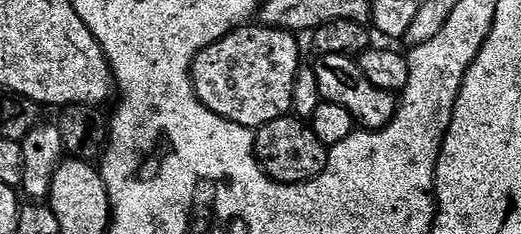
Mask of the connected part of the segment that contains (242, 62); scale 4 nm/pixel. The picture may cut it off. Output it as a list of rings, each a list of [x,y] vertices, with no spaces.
[[[236,27],[220,35],[219,41],[210,44],[206,50],[199,53],[199,59],[191,61],[191,81],[197,98],[206,108],[213,110],[213,114],[229,122],[237,122],[237,126],[242,128],[254,130],[291,112],[293,86],[301,61],[299,61],[299,44],[295,41],[298,40],[296,33],[287,32],[283,28],[243,27]]]

